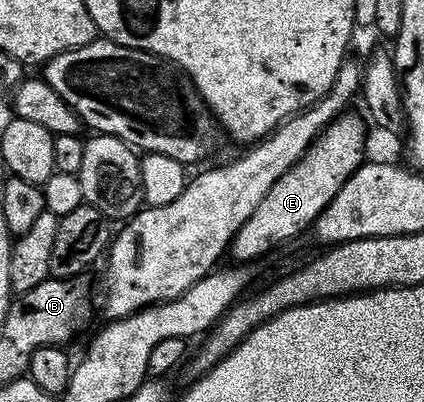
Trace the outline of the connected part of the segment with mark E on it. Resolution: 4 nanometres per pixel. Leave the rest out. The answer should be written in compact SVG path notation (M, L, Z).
M353 112L339 114L332 123L316 137L310 144L310 148L300 159L290 167L262 196L258 208L238 228L238 232L232 238L230 254L240 264L255 263L255 258L271 252L275 246L288 242L291 238L299 236L303 230L307 231L316 217L338 196L342 184L350 180L350 176L357 168L363 166L366 161L364 155L364 141L368 134L364 131L364 122Z

